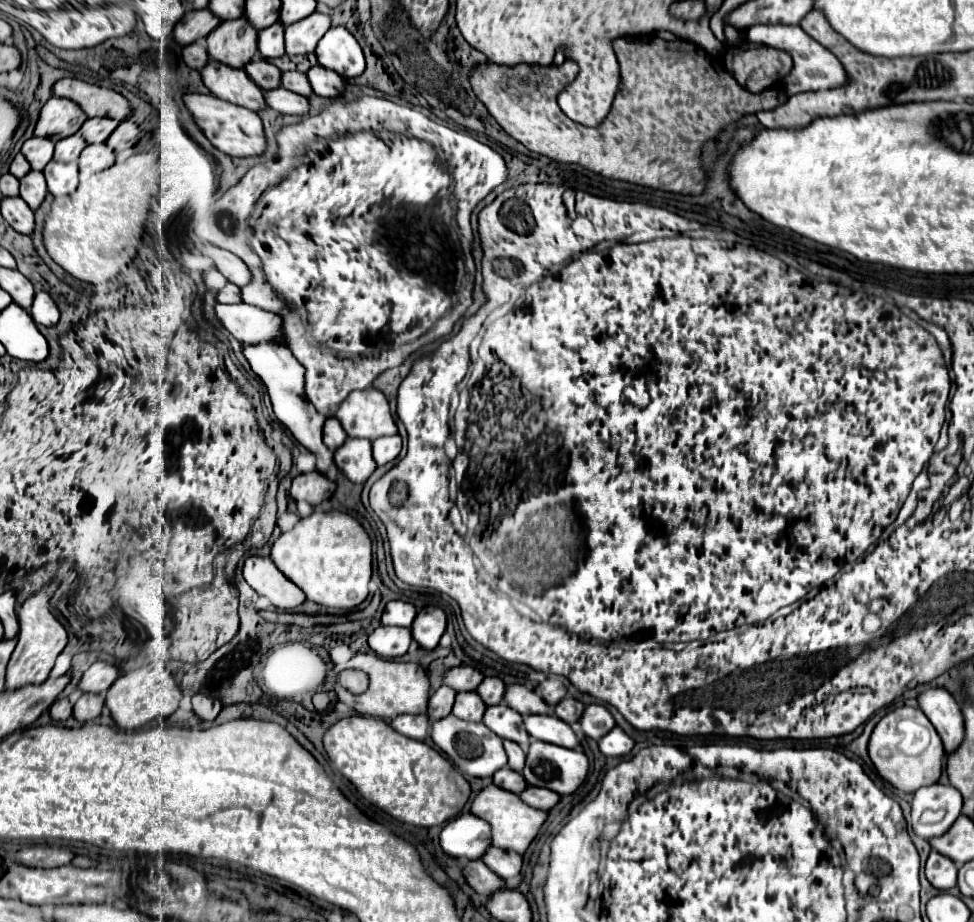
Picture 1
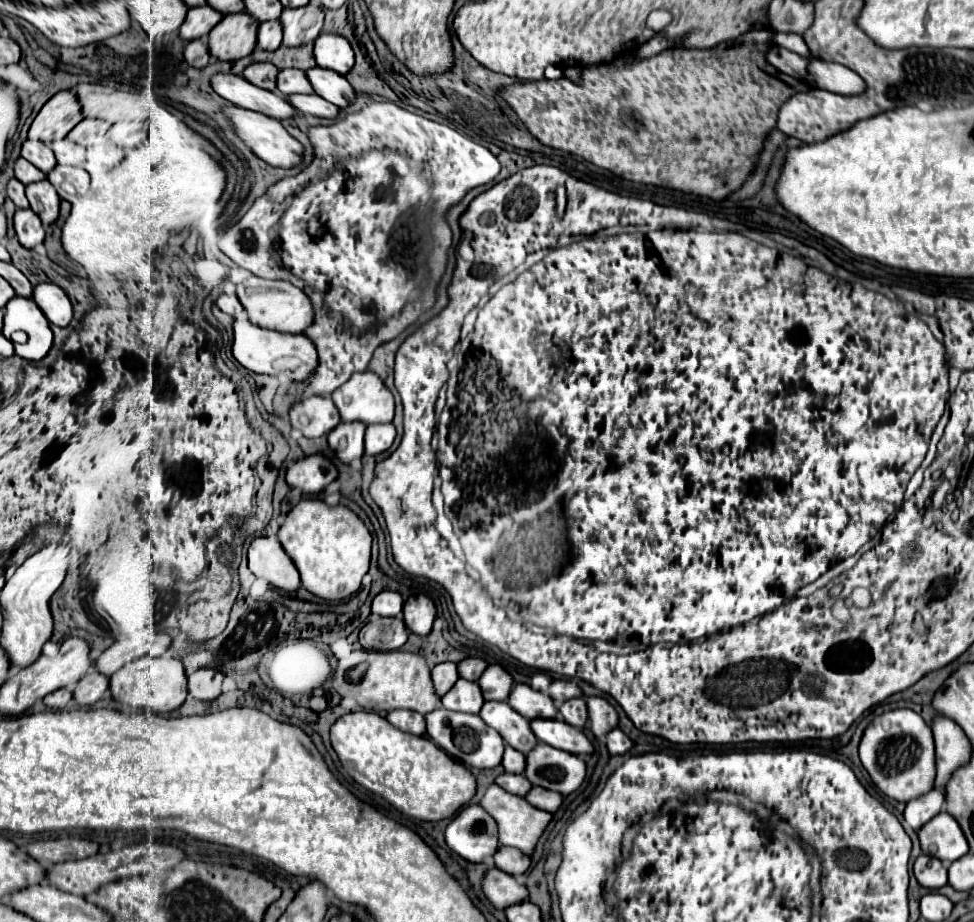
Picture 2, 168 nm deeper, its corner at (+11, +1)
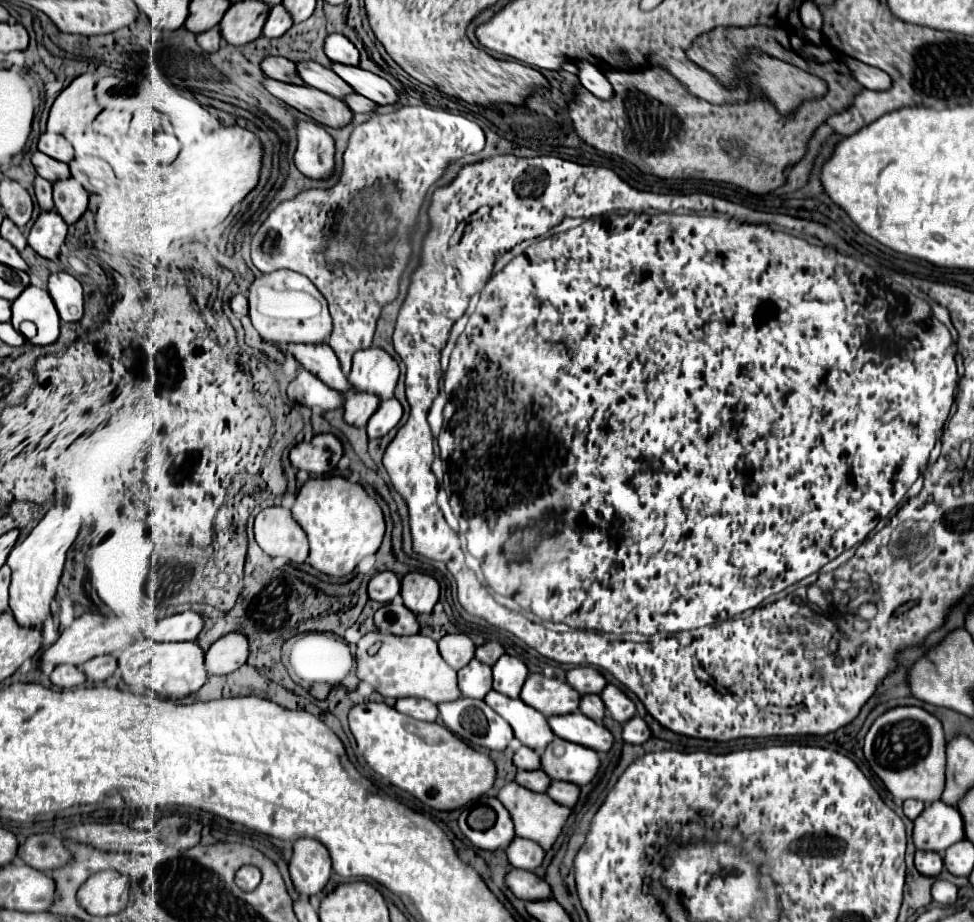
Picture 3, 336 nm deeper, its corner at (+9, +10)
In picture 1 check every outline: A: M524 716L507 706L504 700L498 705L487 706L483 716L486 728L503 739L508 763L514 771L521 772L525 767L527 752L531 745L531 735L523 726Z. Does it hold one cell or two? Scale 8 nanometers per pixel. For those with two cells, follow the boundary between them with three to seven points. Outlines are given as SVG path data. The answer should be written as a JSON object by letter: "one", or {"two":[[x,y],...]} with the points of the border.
{"A":{"two":[[503,740],[505,738],[513,740],[525,749]]}}

